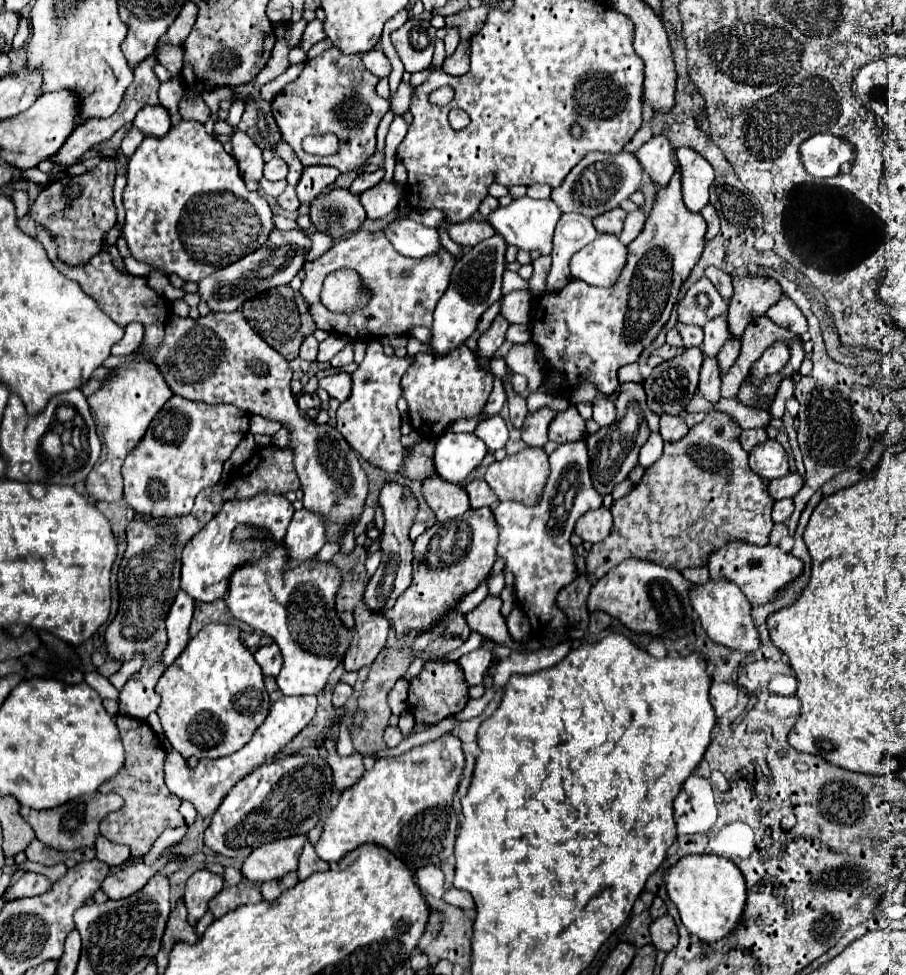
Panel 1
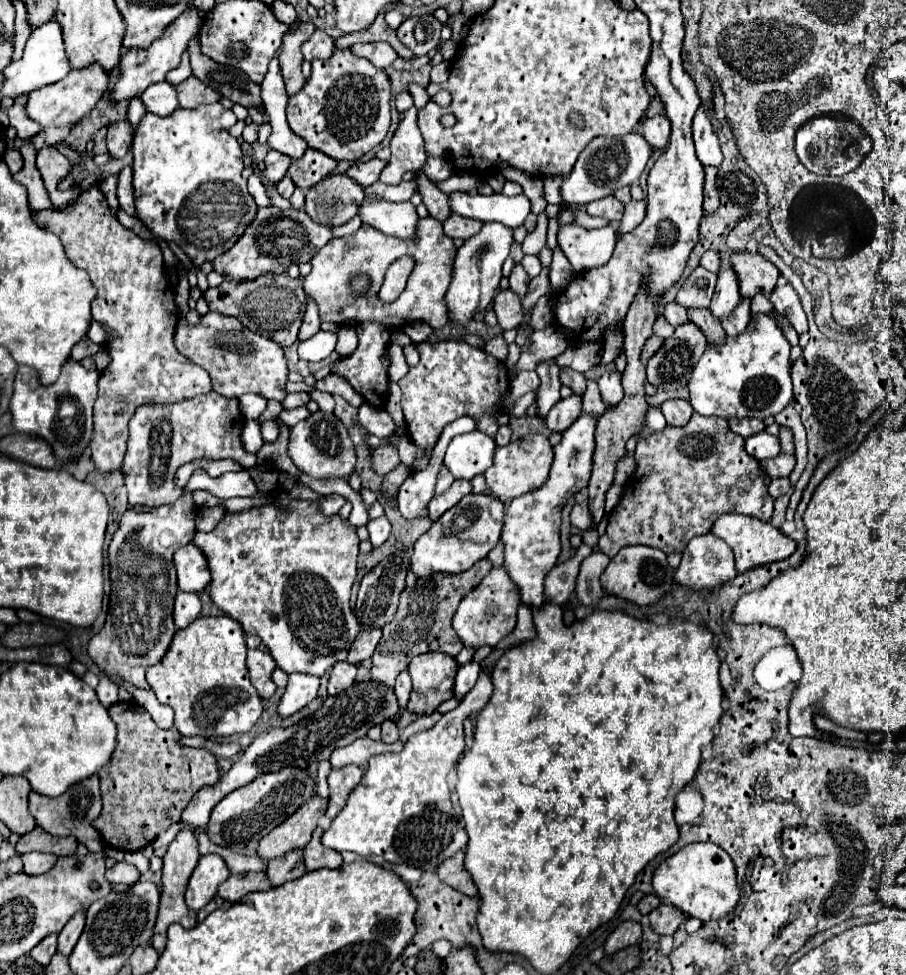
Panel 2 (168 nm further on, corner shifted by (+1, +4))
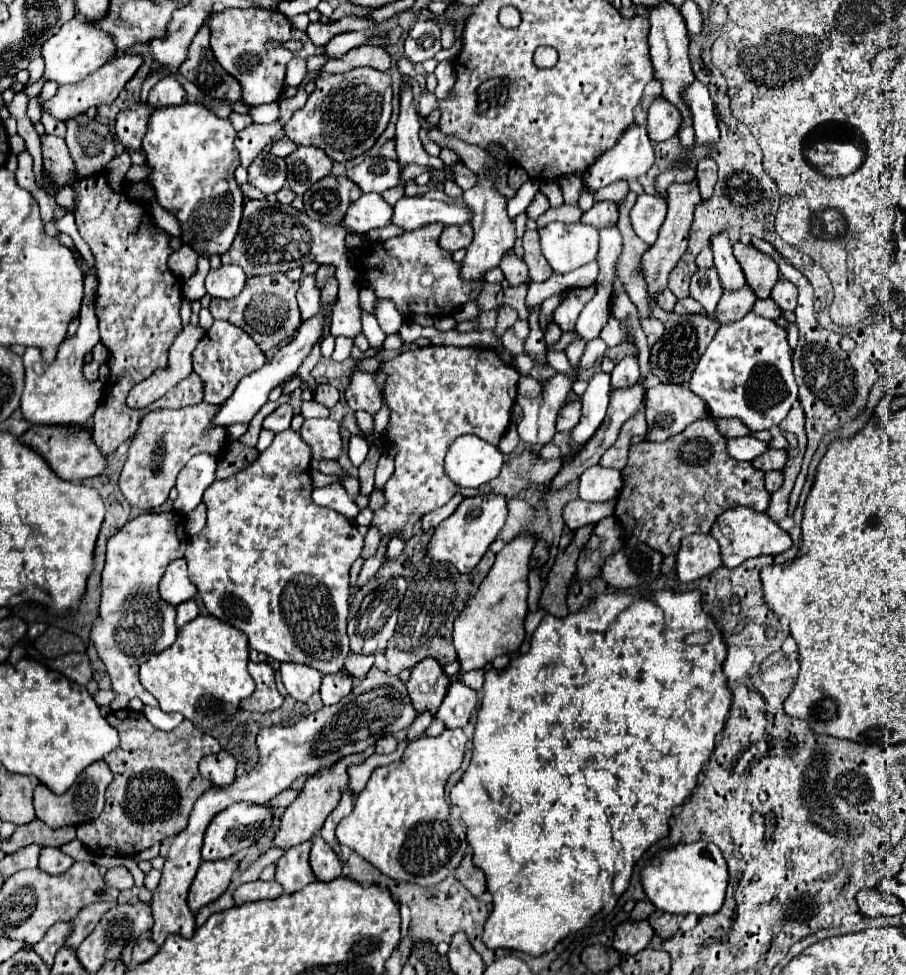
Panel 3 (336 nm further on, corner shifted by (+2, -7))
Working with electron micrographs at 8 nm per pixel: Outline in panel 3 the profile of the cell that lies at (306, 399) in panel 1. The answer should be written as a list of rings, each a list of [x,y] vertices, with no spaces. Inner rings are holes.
[[[286,403],[286,405],[280,405],[276,411],[272,411],[266,419],[264,419],[264,429],[270,429],[274,433],[280,433],[284,429],[290,427],[290,421],[292,421],[294,413],[292,413],[292,407]]]

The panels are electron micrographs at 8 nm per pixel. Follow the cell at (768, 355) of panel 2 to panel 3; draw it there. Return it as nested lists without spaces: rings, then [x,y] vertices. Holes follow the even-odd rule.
[[[754,311],[740,321],[722,325],[700,357],[690,379],[690,389],[702,397],[712,417],[738,417],[750,431],[778,425],[798,399],[798,385],[792,375],[792,351],[784,327]]]

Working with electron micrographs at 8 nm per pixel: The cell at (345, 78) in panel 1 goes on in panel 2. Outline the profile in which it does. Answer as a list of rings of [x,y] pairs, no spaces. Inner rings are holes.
[[[343,48],[335,50],[327,60],[311,62],[311,76],[297,94],[289,96],[287,122],[309,148],[333,160],[357,162],[383,142],[391,122],[389,110],[391,86],[387,72],[355,56],[349,48]]]

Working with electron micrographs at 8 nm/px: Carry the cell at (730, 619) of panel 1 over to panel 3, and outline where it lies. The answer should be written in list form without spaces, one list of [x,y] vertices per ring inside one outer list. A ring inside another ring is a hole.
[[[694,533],[680,541],[676,571],[680,581],[694,581],[722,567],[718,541],[710,533]]]

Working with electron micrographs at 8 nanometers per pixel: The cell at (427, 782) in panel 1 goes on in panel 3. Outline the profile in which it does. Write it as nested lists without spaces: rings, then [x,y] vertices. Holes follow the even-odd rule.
[[[446,729],[440,737],[422,735],[410,741],[402,759],[374,769],[366,789],[356,797],[354,811],[340,821],[336,837],[378,871],[396,881],[432,887],[444,881],[466,853],[466,829],[450,815],[444,797],[448,777],[460,769],[466,751],[462,729]]]

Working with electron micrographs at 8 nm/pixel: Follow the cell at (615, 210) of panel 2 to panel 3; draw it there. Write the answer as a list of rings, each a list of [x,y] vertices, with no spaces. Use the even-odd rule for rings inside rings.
[[[596,201],[592,205],[592,209],[588,209],[582,215],[582,223],[594,225],[598,229],[614,227],[616,221],[618,221],[618,209],[616,209],[616,205],[612,201]]]

